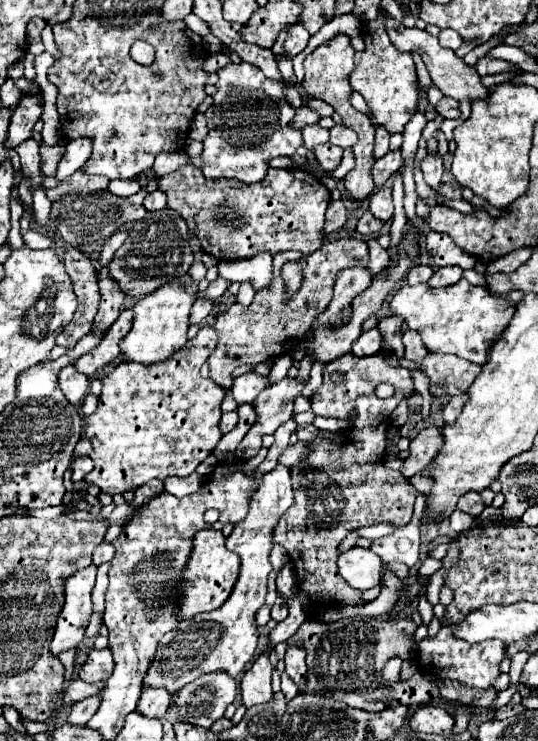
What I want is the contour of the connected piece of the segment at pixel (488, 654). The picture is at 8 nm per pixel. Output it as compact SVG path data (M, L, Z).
M440 628L436 638L426 638L418 644L418 662L422 670L436 674L442 680L450 682L462 682L474 688L490 688L492 680L500 674L500 662L504 658L504 646L502 642L458 642L458 638L450 638L450 630Z

